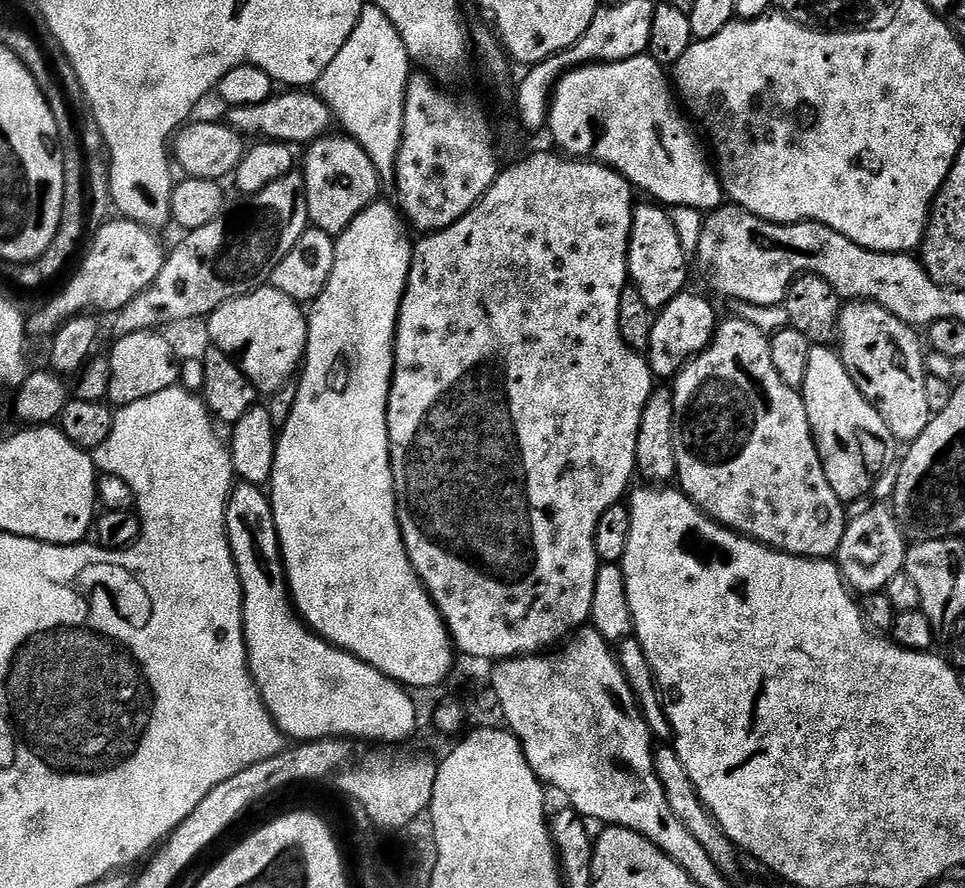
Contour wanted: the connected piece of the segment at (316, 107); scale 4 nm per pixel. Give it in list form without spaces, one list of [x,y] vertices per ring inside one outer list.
[[[284,90],[274,94],[266,102],[258,106],[238,106],[228,108],[226,123],[229,128],[240,133],[245,138],[259,138],[264,142],[279,142],[289,146],[307,146],[313,140],[329,135],[334,128],[334,112],[320,96],[315,96],[312,90]]]

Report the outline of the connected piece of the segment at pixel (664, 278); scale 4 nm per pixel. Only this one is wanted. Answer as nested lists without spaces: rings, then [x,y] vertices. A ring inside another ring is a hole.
[[[647,202],[632,214],[632,233],[628,243],[628,274],[631,283],[640,291],[646,306],[653,310],[665,308],[688,285],[690,257],[678,242],[678,230],[674,230],[671,215],[659,203]]]

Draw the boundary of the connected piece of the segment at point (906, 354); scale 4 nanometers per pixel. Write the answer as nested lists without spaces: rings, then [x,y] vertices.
[[[854,300],[845,303],[840,309],[838,329],[840,360],[846,366],[850,378],[854,378],[860,393],[875,406],[880,417],[886,422],[890,434],[898,442],[917,440],[934,415],[926,402],[926,378],[929,375],[926,367],[926,348],[922,340],[920,345],[920,340],[916,336],[919,336],[917,329],[912,325],[902,323],[898,317],[890,314],[890,310],[870,300]]]

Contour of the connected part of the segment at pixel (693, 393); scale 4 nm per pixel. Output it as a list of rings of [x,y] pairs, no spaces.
[[[735,318],[721,323],[716,329],[716,337],[711,346],[705,352],[699,352],[692,357],[674,378],[671,385],[672,405],[674,406],[674,458],[676,459],[676,474],[679,487],[688,499],[695,502],[697,508],[709,516],[718,524],[731,528],[733,532],[756,540],[767,548],[773,548],[775,552],[785,552],[791,556],[805,556],[807,560],[822,560],[835,557],[840,549],[842,534],[846,527],[846,508],[830,490],[830,482],[826,482],[826,470],[820,461],[820,455],[816,449],[816,439],[812,437],[812,427],[806,414],[804,397],[797,389],[786,386],[774,370],[774,358],[770,358],[769,333],[758,330],[758,326],[750,326],[750,322],[742,322]]]

